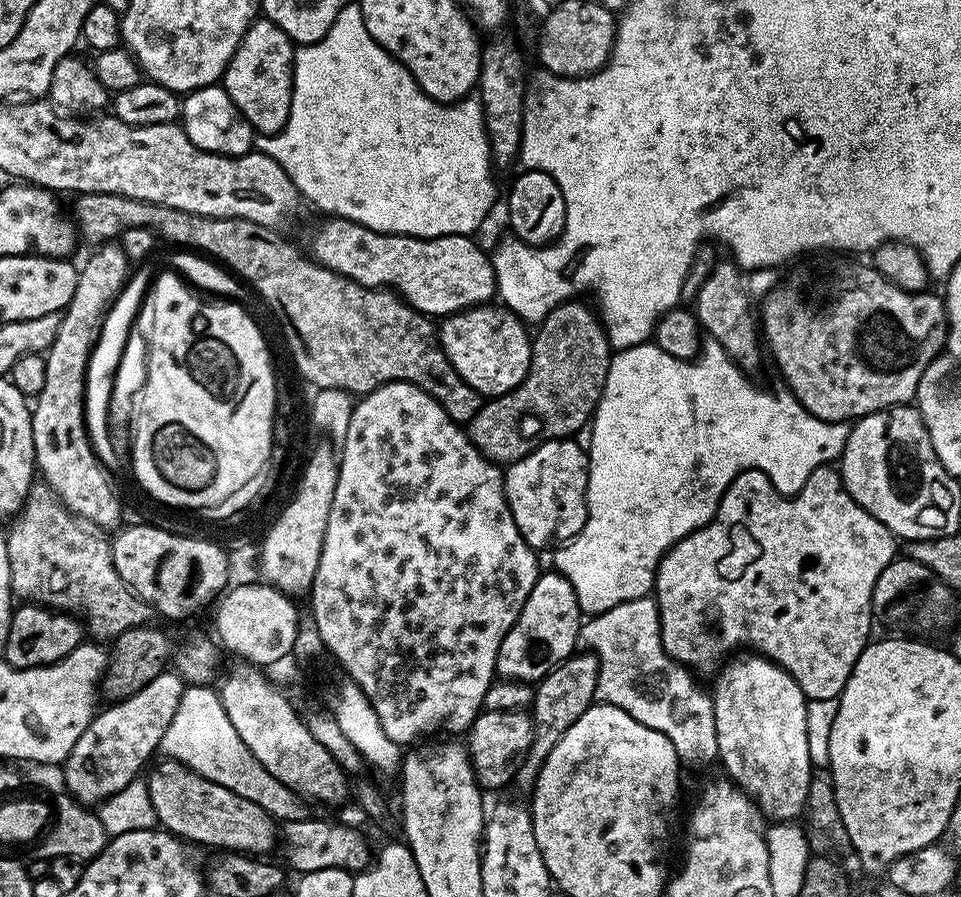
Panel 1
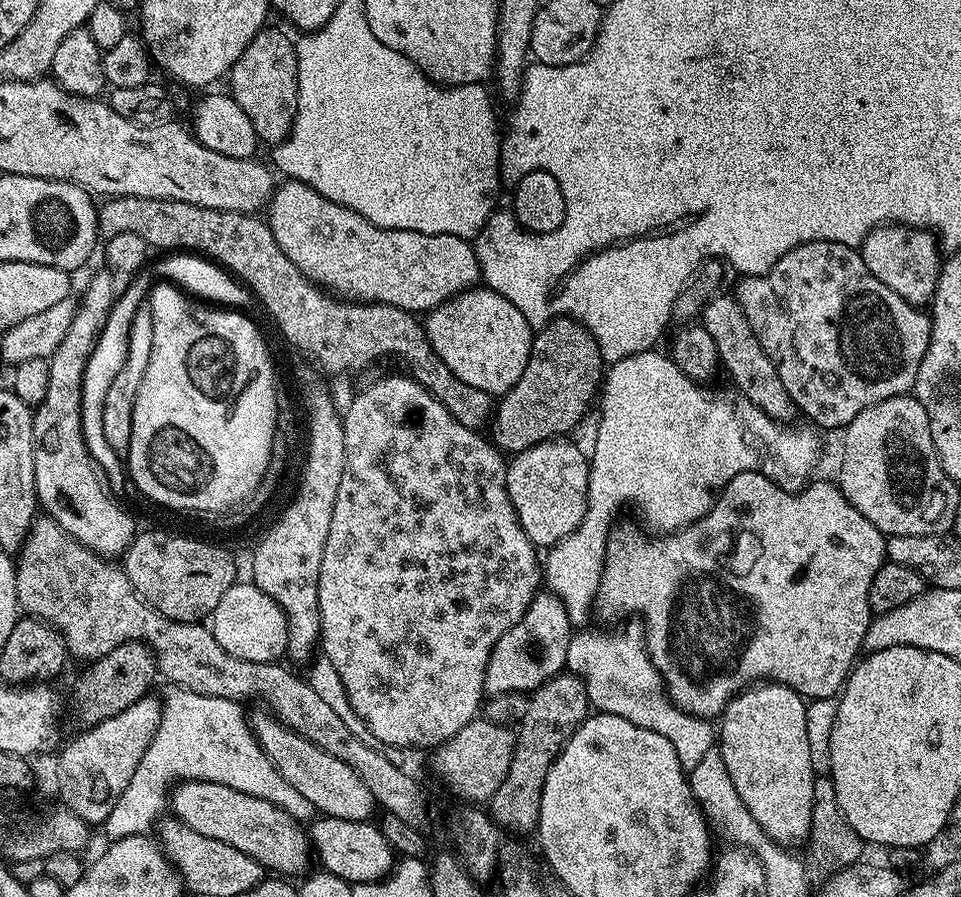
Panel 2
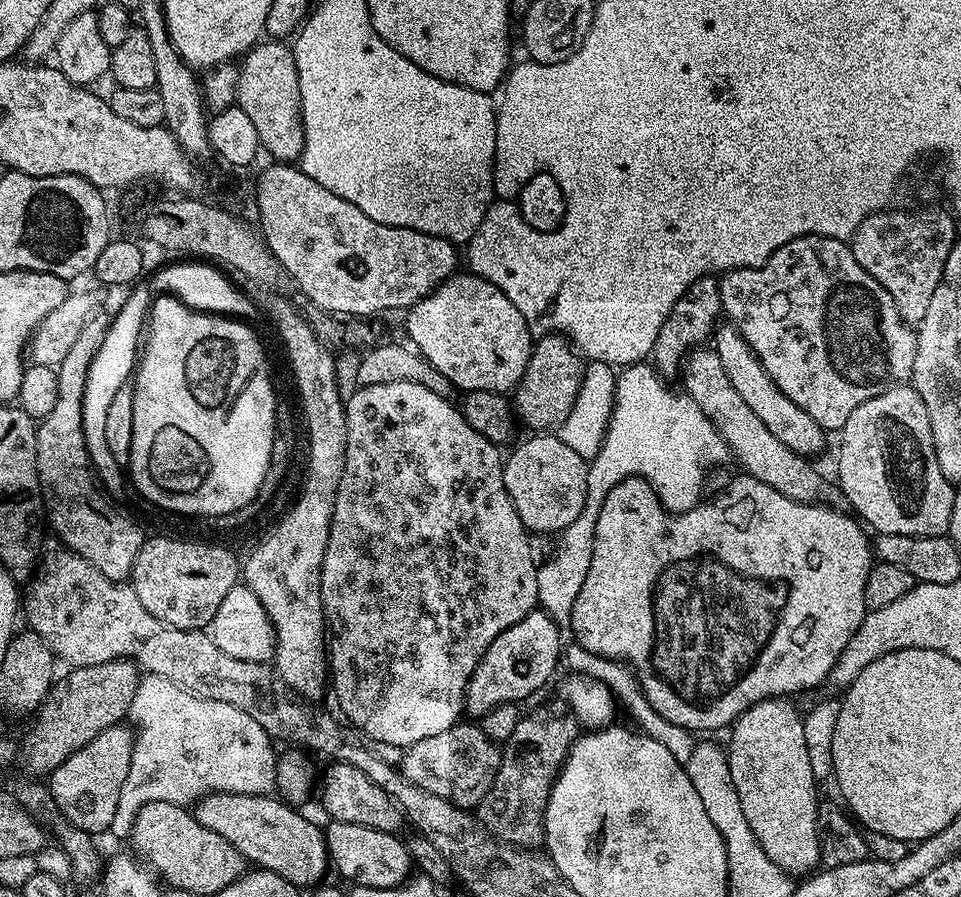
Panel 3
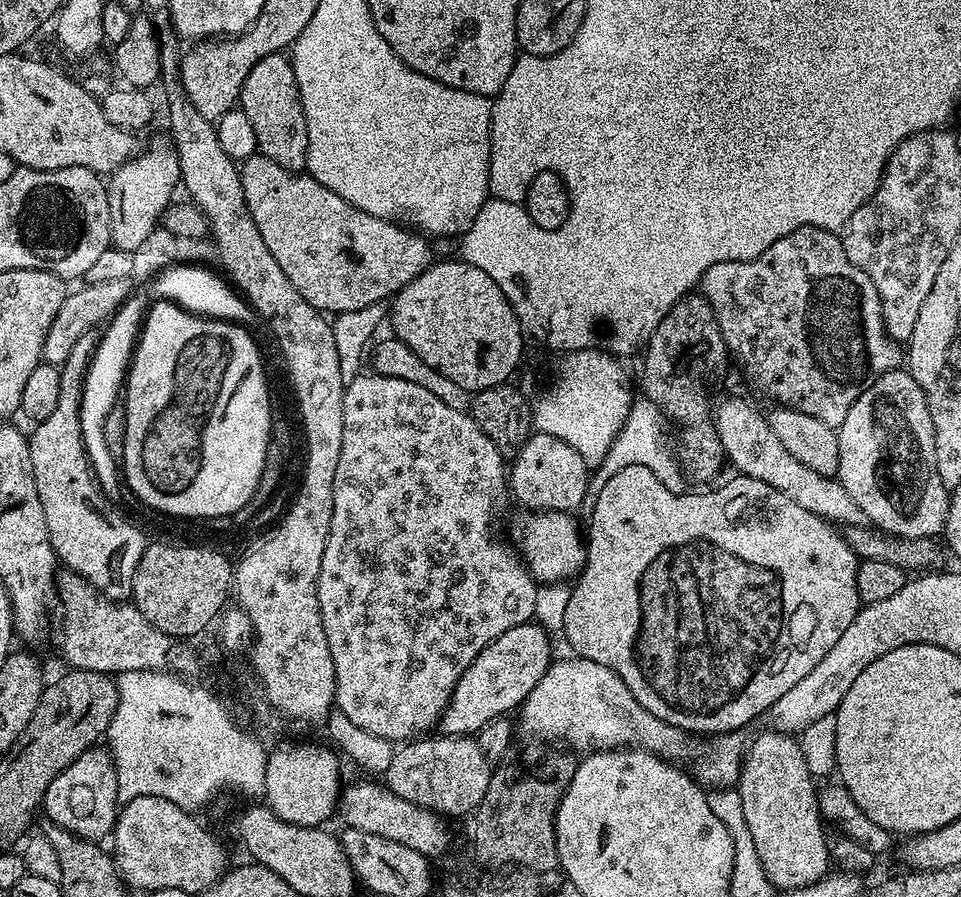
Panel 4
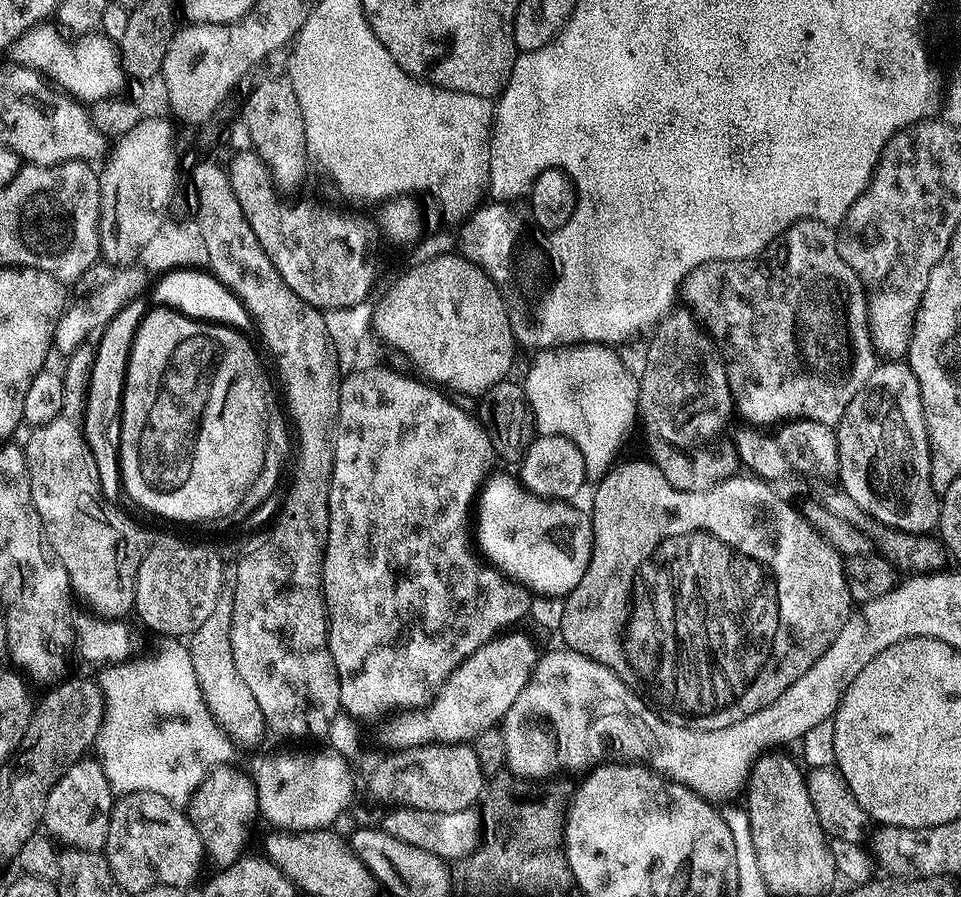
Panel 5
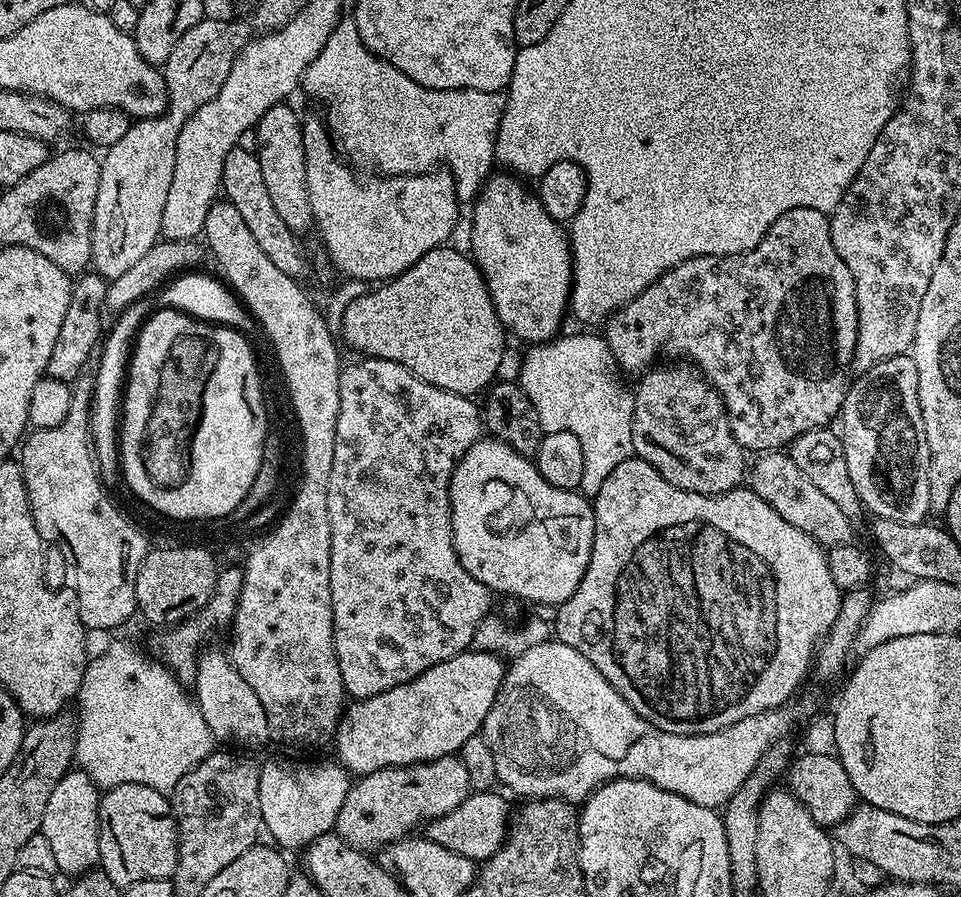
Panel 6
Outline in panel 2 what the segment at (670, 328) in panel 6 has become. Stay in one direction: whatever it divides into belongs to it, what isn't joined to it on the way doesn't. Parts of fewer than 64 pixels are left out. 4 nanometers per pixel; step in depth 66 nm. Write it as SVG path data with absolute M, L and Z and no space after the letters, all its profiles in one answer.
M806 242L802 246L794 246L794 250L790 250L782 258L778 258L778 262L774 262L774 266L766 274L746 276L737 281L734 295L742 306L742 314L746 314L746 322L750 322L758 342L762 342L762 350L766 350L770 362L774 362L774 370L778 370L778 378L782 378L782 386L786 386L786 394L790 394L797 409L803 415L805 412L813 420L809 421L817 429L837 428L837 430L843 430L847 428L851 420L858 418L858 414L862 414L862 410L866 410L886 398L903 396L915 389L918 366L922 366L922 358L926 358L926 350L930 346L932 337L931 315L923 307L898 298L898 294L894 294L894 290L890 290L890 286L882 286L882 282L878 282L878 278L874 278L874 274L870 274L870 270L866 270L866 262L862 262L856 248L846 246L842 242Z

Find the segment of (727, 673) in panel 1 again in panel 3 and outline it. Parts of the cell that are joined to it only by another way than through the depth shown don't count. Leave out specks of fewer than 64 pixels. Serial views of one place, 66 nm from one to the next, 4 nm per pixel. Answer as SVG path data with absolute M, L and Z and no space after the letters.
M773 698L750 706L737 718L736 723L731 725L732 737L726 741L726 751L730 775L738 792L742 811L746 814L746 820L758 842L770 860L782 871L800 878L811 873L821 863L818 799L816 800L818 781L814 770L810 770L804 718L801 709L796 709L792 702L788 698Z

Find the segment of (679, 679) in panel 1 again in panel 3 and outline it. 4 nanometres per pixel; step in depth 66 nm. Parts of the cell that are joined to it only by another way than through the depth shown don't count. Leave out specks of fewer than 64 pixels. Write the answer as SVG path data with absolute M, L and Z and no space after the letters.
M572 642L569 644L570 646L567 645L564 650L565 665L568 664L572 668L570 670L577 675L589 676L607 686L612 695L616 697L619 707L623 711L625 708L636 719L635 727L639 731L645 732L650 738L662 742L662 746L666 746L666 750L670 750L670 754L674 754L674 758L678 758L678 762L685 765L690 758L690 754L694 753L697 743L693 733L682 726L672 724L671 721L660 716L654 710L654 706L650 706L646 694L640 688L640 681L636 679L636 673L632 671L631 667L619 660L611 660L605 656L594 654L578 643Z

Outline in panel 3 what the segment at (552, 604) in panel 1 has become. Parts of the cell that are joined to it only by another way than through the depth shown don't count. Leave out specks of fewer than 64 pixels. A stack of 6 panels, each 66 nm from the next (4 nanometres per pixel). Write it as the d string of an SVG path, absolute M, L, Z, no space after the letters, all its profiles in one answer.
M534 610L526 614L522 622L498 634L468 679L468 689L464 692L467 715L479 718L494 710L494 706L524 702L527 696L534 695L551 678L556 663L561 663L560 632L561 625L556 624L542 610Z

